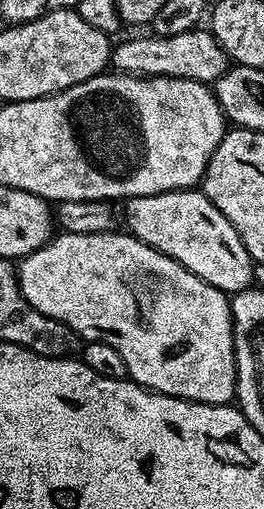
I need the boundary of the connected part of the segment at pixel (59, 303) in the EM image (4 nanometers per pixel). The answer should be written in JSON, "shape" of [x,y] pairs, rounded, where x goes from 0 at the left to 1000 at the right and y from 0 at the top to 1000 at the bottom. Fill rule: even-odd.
{"shape":[[[424,454],[341,458],[337,462],[227,458],[186,470],[129,497],[95,501],[68,517],[76,574],[95,595],[144,615],[242,635],[269,650],[284,650],[307,668],[379,666],[402,678],[432,678],[432,686],[447,686],[447,694],[462,694],[462,709],[477,709],[485,743],[568,768],[655,776],[678,784],[712,784],[727,792],[875,794],[894,782],[894,688],[879,660],[879,599],[867,582],[852,574],[830,572],[811,560],[765,552],[765,544],[720,536],[720,528],[705,528],[674,513],[648,509],[640,501],[621,501],[598,489],[553,481],[534,470],[511,470],[496,458],[439,460]]]}

